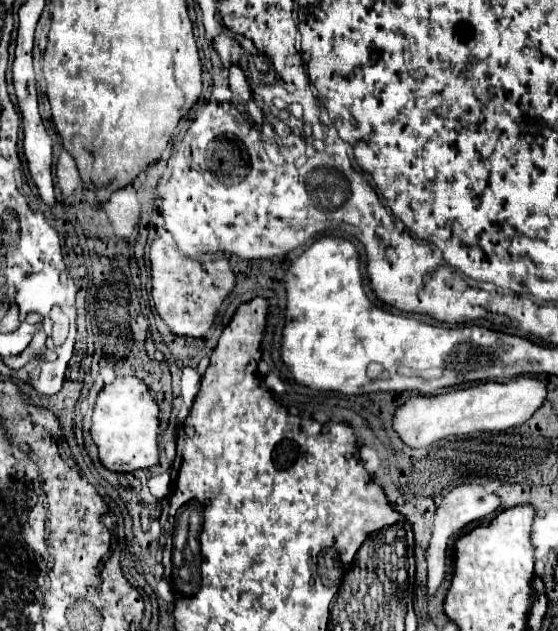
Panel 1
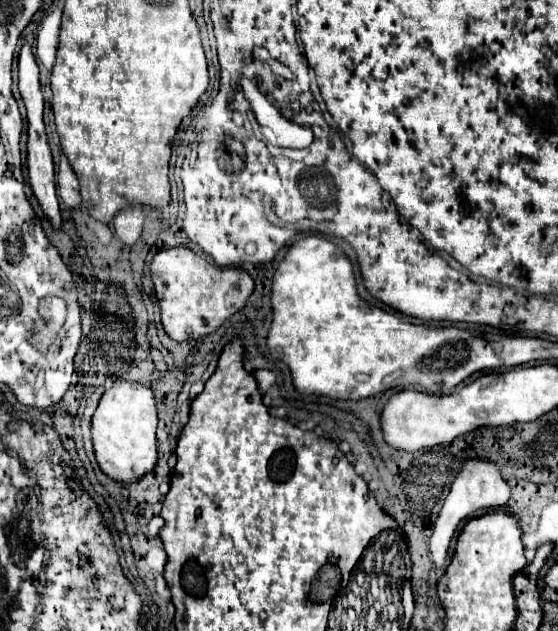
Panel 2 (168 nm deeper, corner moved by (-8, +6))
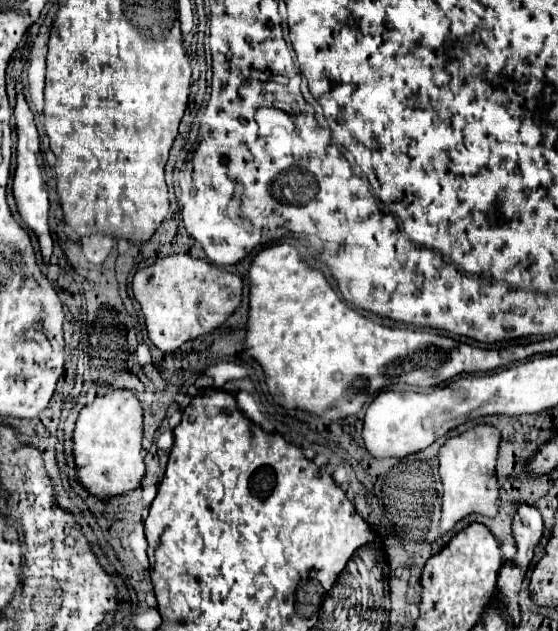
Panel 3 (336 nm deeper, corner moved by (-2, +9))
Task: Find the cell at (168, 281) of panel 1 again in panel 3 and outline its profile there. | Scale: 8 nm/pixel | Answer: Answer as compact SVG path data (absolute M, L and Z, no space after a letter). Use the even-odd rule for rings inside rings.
M175 254L139 270L133 276L133 296L141 304L149 340L161 352L175 352L181 344L219 328L239 306L243 280L223 268L187 254Z

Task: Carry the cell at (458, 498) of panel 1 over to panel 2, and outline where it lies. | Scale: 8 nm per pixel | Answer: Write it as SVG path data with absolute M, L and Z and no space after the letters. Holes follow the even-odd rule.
M465 461L461 473L457 475L457 479L451 485L451 491L439 511L439 517L435 521L435 529L429 541L429 549L431 549L431 559L437 567L443 567L445 557L447 557L447 549L451 543L451 537L457 529L457 525L473 511L479 509L489 509L489 507L501 507L507 505L509 501L509 485L503 481L499 469L489 463L489 461Z

